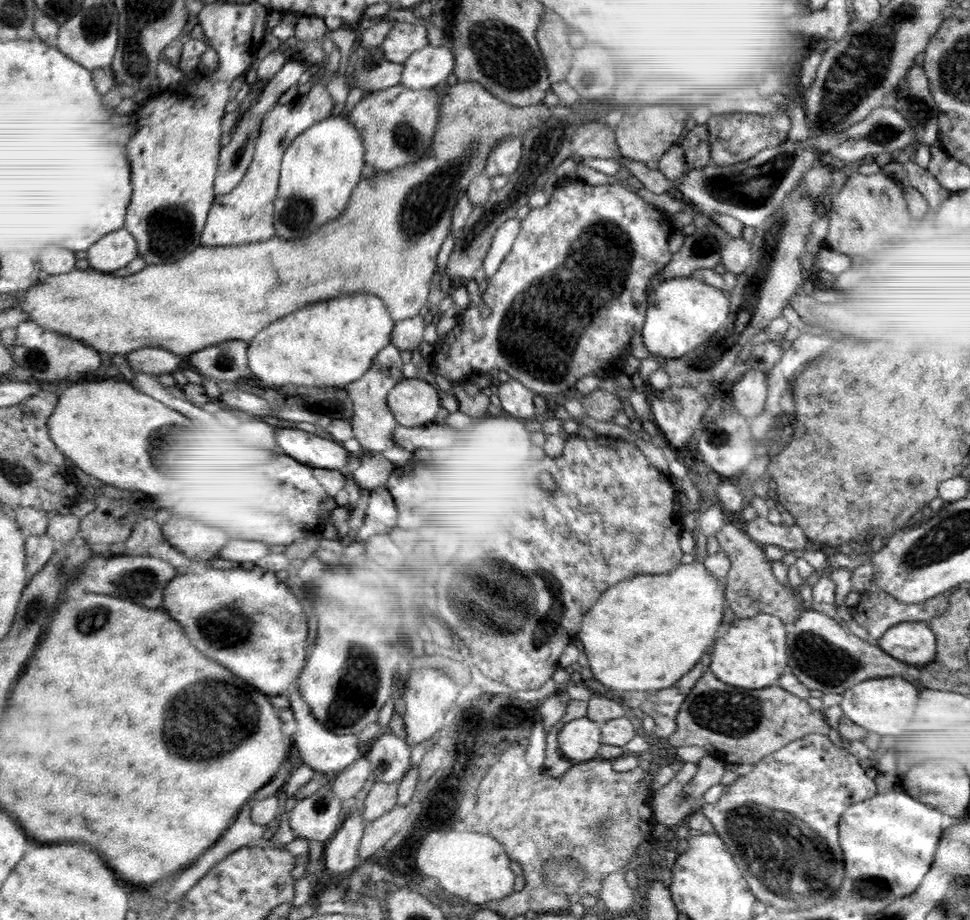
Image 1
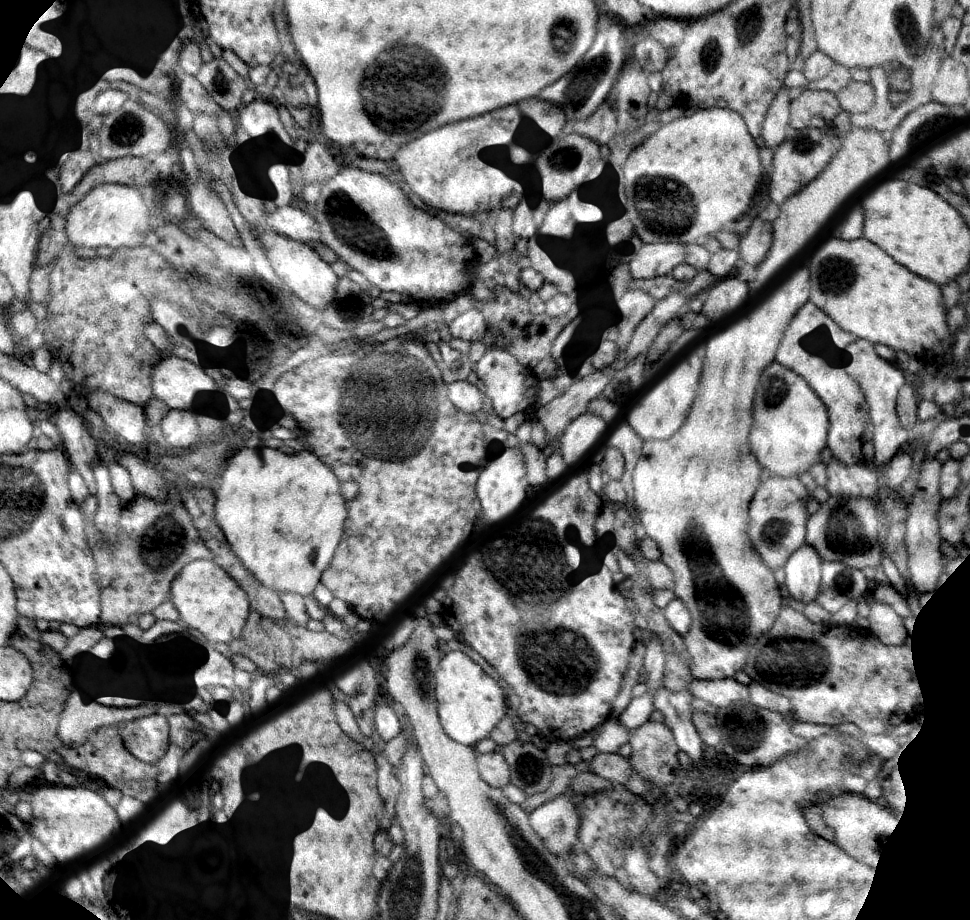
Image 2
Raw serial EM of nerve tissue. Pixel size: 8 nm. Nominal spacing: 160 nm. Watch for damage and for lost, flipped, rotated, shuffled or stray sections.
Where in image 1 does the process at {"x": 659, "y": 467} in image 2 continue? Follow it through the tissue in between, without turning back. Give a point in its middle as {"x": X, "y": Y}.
{"x": 394, "y": 236}

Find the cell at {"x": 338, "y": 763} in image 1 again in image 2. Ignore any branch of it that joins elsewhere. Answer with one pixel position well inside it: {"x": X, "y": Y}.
{"x": 316, "y": 164}

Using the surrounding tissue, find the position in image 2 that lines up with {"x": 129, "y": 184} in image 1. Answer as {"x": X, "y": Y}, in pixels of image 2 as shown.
{"x": 905, "y": 261}

